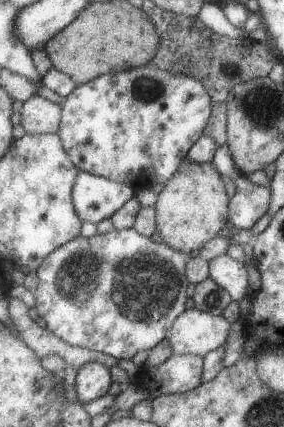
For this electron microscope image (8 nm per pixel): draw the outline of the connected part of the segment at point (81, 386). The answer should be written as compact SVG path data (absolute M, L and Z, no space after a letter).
M87 363L78 370L75 390L80 403L88 403L110 391L111 371L101 363Z

